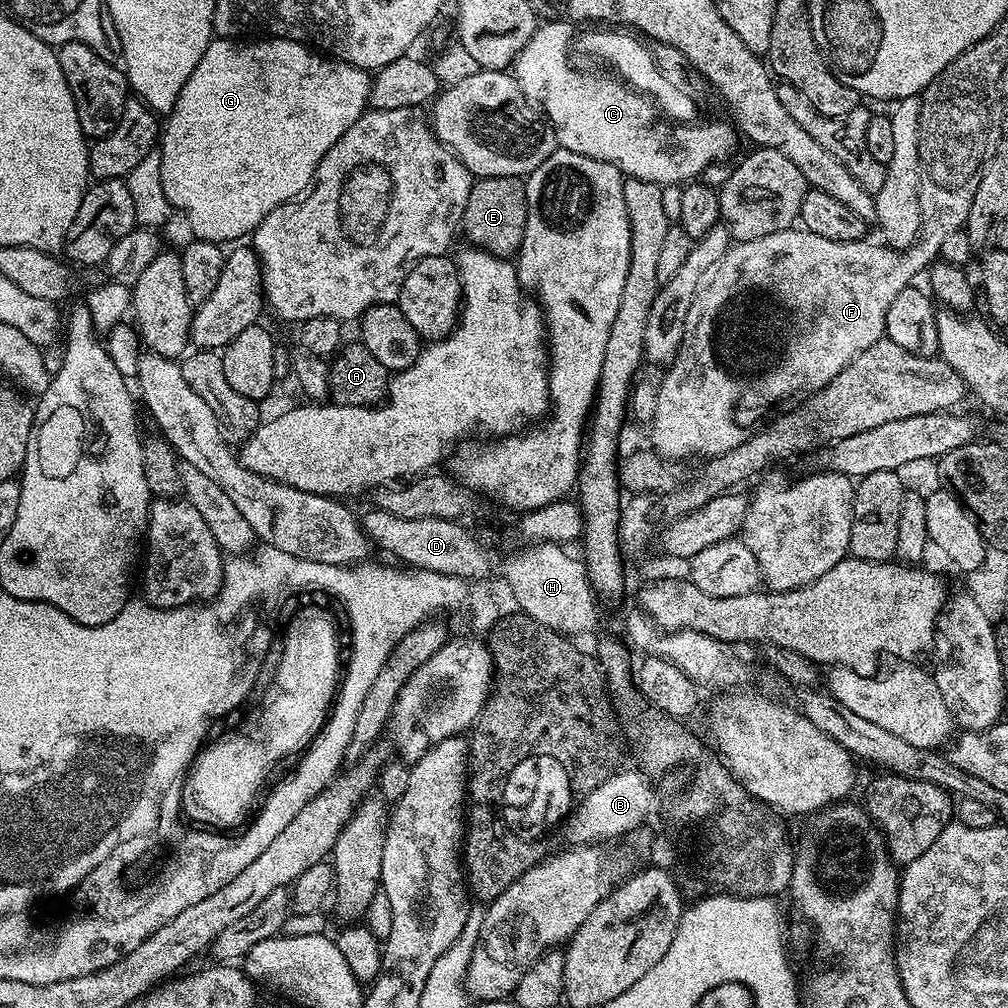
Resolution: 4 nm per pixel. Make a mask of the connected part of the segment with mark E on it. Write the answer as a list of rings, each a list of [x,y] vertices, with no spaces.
[[[481,176],[470,190],[470,202],[466,202],[462,236],[473,248],[480,248],[495,256],[512,258],[519,253],[522,238],[526,234],[528,199],[526,183],[519,176]]]

